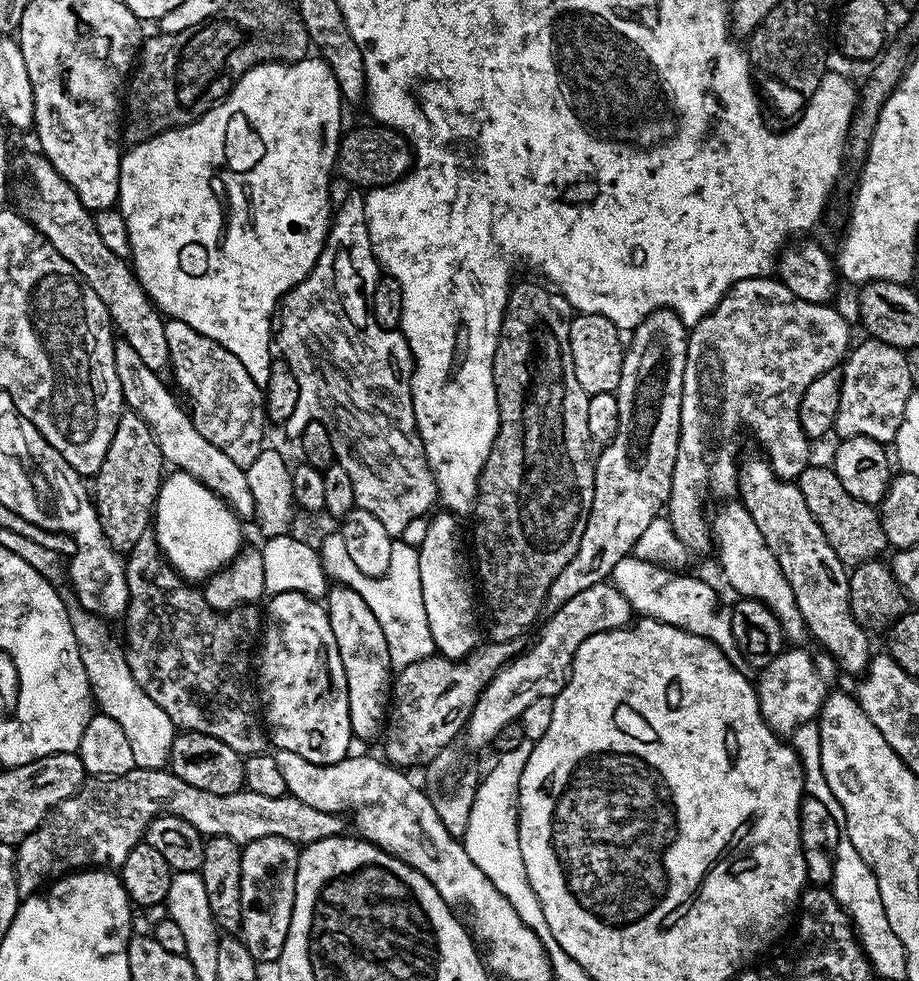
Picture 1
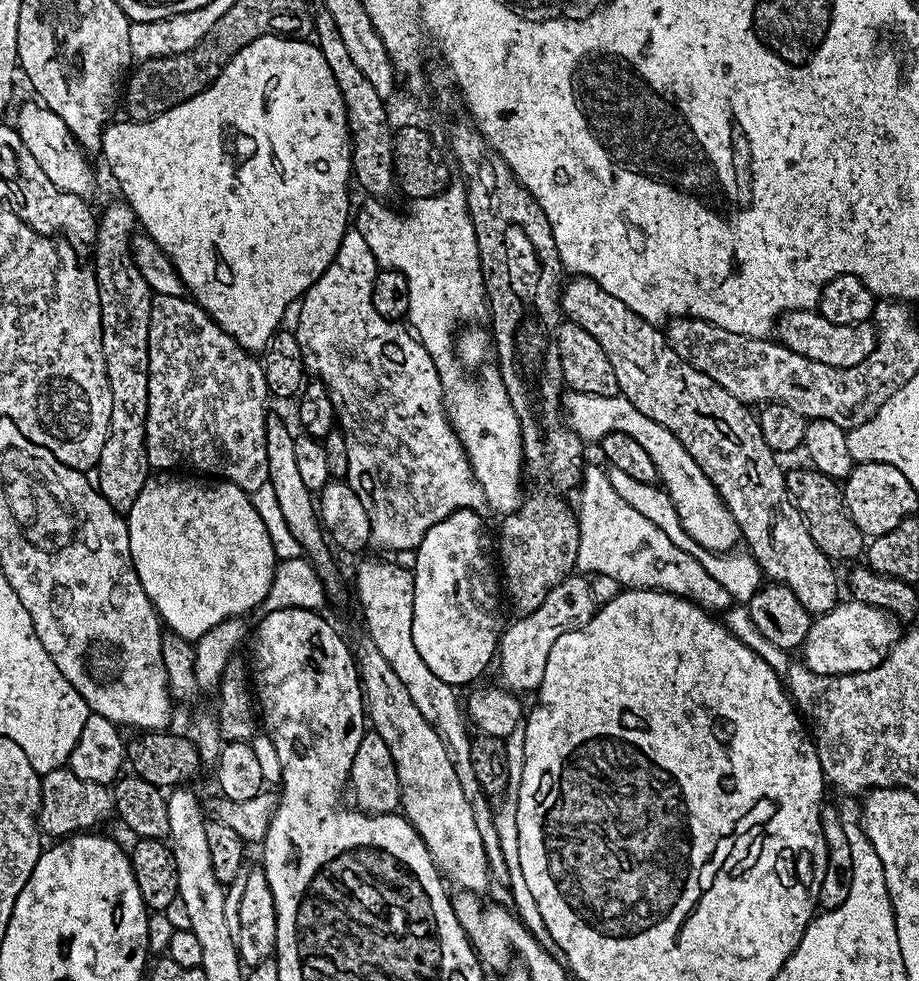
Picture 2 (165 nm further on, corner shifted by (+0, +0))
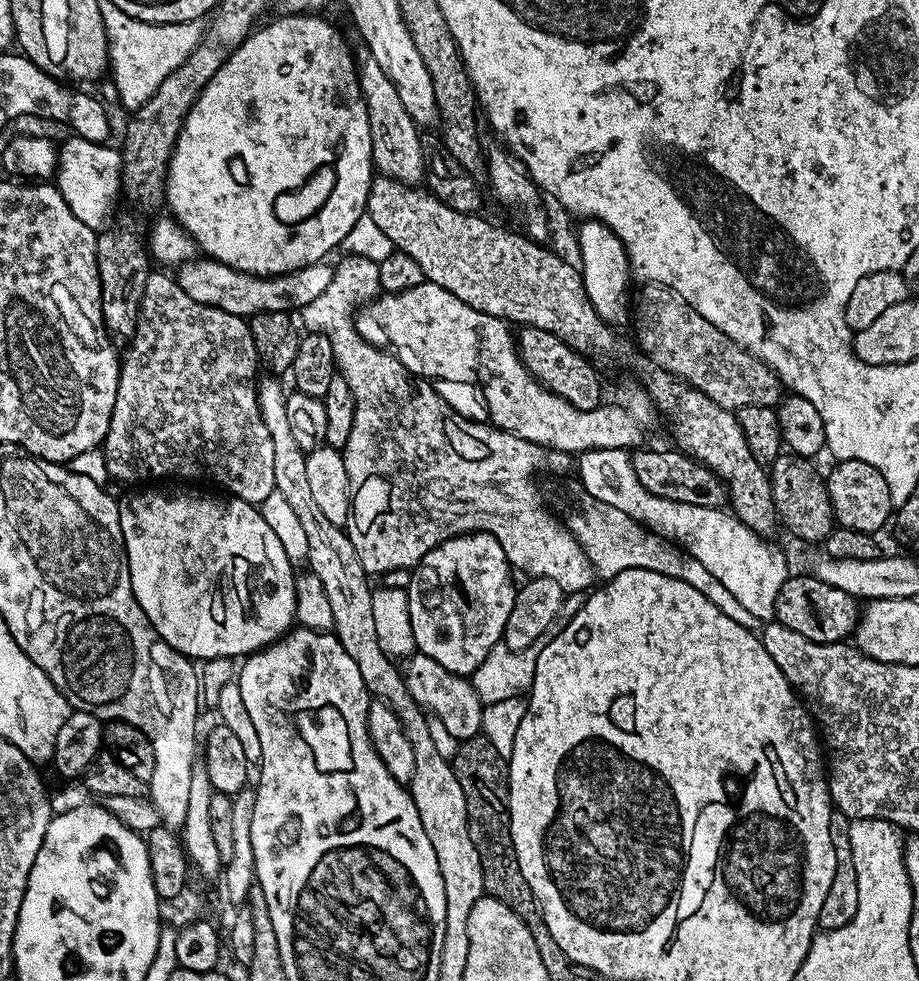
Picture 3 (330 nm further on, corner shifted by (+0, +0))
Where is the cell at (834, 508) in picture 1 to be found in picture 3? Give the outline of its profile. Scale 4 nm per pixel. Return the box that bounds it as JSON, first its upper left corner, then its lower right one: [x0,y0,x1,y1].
[770,454,834,545]

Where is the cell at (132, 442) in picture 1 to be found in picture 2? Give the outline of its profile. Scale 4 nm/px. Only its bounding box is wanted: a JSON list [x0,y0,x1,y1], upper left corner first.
[94,198,152,514]

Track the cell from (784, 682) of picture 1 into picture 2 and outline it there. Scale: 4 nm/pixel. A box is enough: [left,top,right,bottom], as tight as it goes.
[802,598,897,676]

